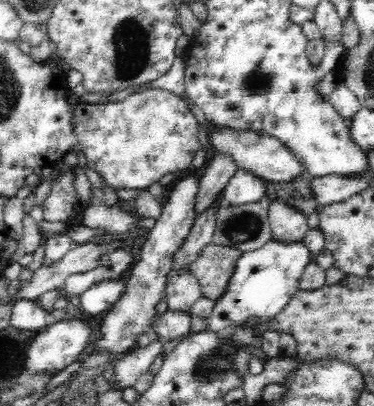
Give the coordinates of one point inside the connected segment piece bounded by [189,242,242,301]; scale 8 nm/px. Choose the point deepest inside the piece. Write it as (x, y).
(213, 267)

